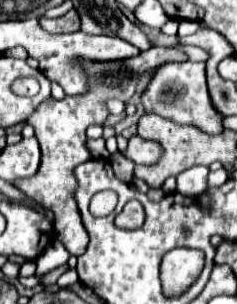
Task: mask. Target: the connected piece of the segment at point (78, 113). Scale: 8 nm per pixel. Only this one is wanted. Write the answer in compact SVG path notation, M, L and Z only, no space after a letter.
M150 47L148 51L138 53L132 59L124 61L110 61L110 63L88 63L86 59L76 59L84 67L84 73L88 75L88 91L84 95L76 97L64 97L62 101L48 99L44 101L28 119L28 123L34 127L40 149L42 149L42 163L34 177L22 179L16 183L20 191L34 197L38 203L46 205L56 217L54 217L54 235L72 255L82 255L88 245L88 233L82 225L80 211L76 207L76 177L74 169L76 165L92 159L90 149L86 147L88 137L86 129L94 123L104 123L108 117L106 101L120 99L130 101L130 97L136 93L136 85L140 77L168 61L186 59L186 55L178 47Z

